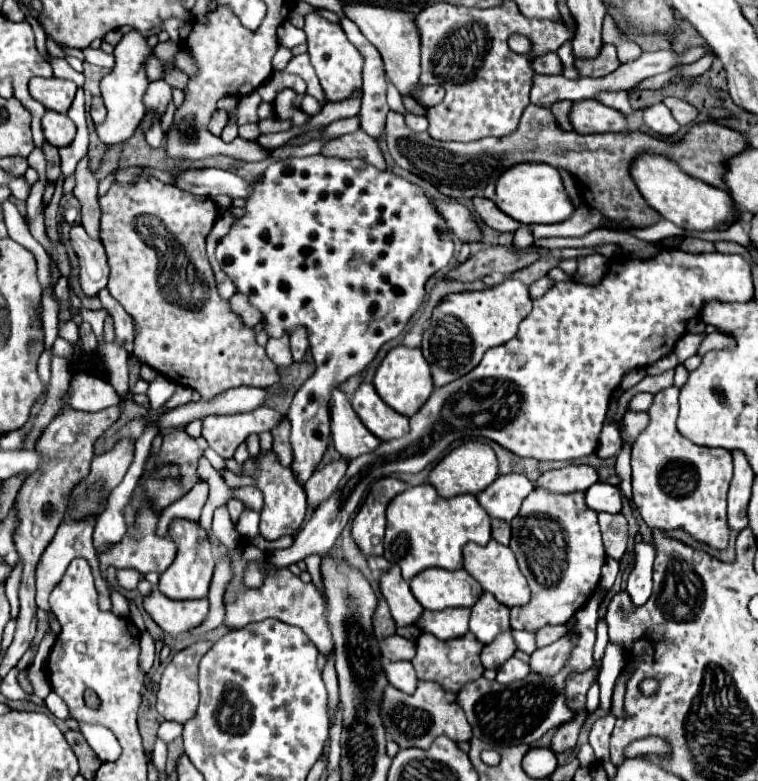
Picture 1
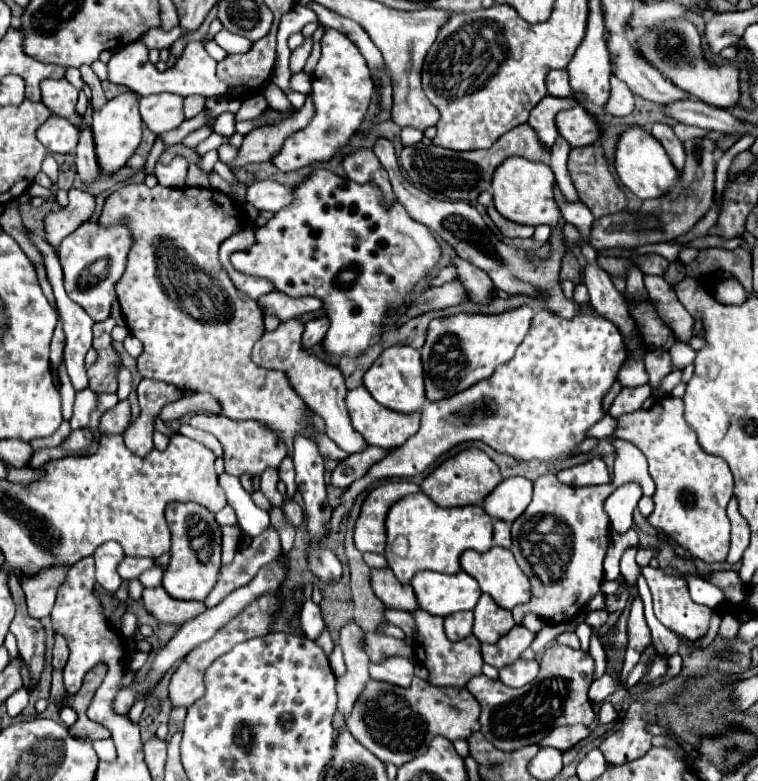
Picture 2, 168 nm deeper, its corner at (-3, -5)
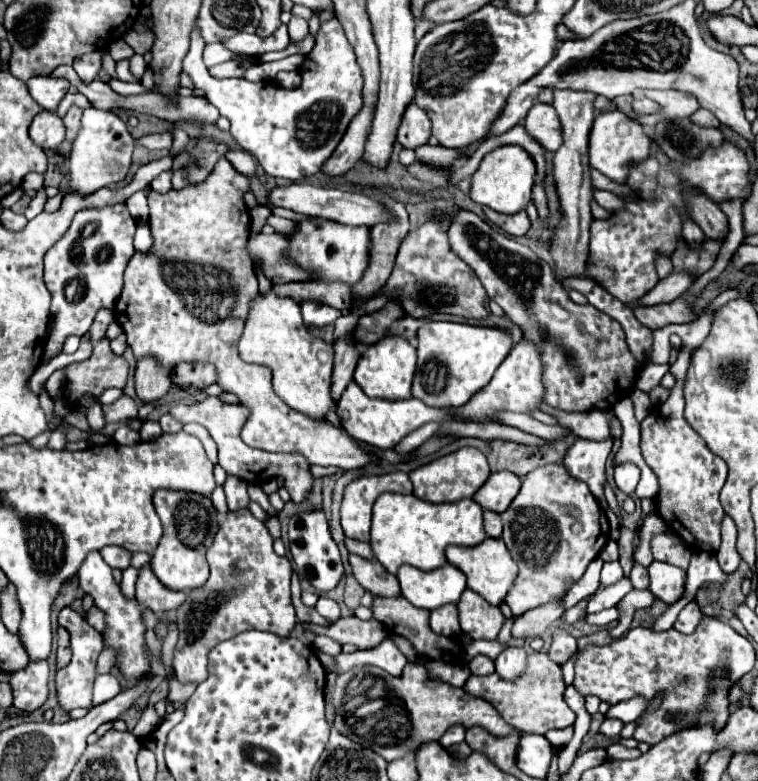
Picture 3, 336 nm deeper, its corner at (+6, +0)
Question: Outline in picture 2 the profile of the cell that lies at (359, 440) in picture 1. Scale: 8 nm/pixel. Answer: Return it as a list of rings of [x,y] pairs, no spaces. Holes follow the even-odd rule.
[[[289,319],[289,321],[281,323],[275,331],[265,333],[255,343],[253,361],[265,369],[283,369],[289,377],[291,387],[299,393],[299,397],[305,401],[305,405],[323,417],[327,437],[331,437],[345,453],[351,455],[351,453],[359,453],[359,451],[367,449],[367,441],[351,427],[351,417],[347,415],[347,405],[345,405],[347,387],[345,387],[345,379],[343,379],[341,371],[335,365],[327,365],[321,359],[309,357],[301,349],[301,333],[303,333],[303,325],[297,319]]]

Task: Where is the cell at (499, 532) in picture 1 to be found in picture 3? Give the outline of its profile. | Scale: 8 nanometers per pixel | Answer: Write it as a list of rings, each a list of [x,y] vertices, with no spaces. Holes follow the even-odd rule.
[[[484,512],[484,528],[486,528],[486,534],[490,538],[500,538],[502,536],[502,518],[500,514],[494,514],[494,512]]]

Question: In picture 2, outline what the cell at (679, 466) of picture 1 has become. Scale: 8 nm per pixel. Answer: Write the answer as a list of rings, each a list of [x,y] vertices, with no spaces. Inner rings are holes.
[[[666,396],[661,399],[661,405],[653,405],[651,409],[639,409],[627,415],[621,415],[617,421],[617,429],[613,433],[613,437],[621,437],[631,441],[633,445],[637,445],[643,455],[649,461],[649,475],[655,481],[655,495],[653,495],[653,503],[655,509],[651,515],[647,515],[647,523],[653,525],[657,531],[663,531],[669,539],[673,539],[675,543],[687,547],[691,551],[691,555],[713,563],[713,561],[725,561],[730,546],[730,521],[725,515],[725,507],[729,503],[729,499],[733,497],[733,475],[731,469],[727,467],[727,463],[723,463],[723,459],[705,453],[695,439],[695,433],[689,429],[689,425],[683,419],[683,400],[673,396]]]

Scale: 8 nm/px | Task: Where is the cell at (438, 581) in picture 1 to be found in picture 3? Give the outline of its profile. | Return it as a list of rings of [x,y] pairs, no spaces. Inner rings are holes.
[[[406,564],[398,570],[396,576],[400,580],[402,596],[414,606],[426,610],[434,610],[450,602],[456,604],[466,588],[466,576],[450,564],[430,572]]]

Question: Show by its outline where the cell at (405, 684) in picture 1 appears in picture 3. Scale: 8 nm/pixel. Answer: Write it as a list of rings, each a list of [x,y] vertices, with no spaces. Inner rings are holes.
[[[386,636],[374,650],[358,650],[354,654],[338,654],[334,660],[336,660],[336,666],[334,668],[326,666],[326,672],[340,674],[354,666],[372,664],[372,666],[386,670],[392,676],[398,676],[398,674],[402,674],[402,668],[408,664],[406,656],[398,650],[398,646],[392,642],[390,636]]]

